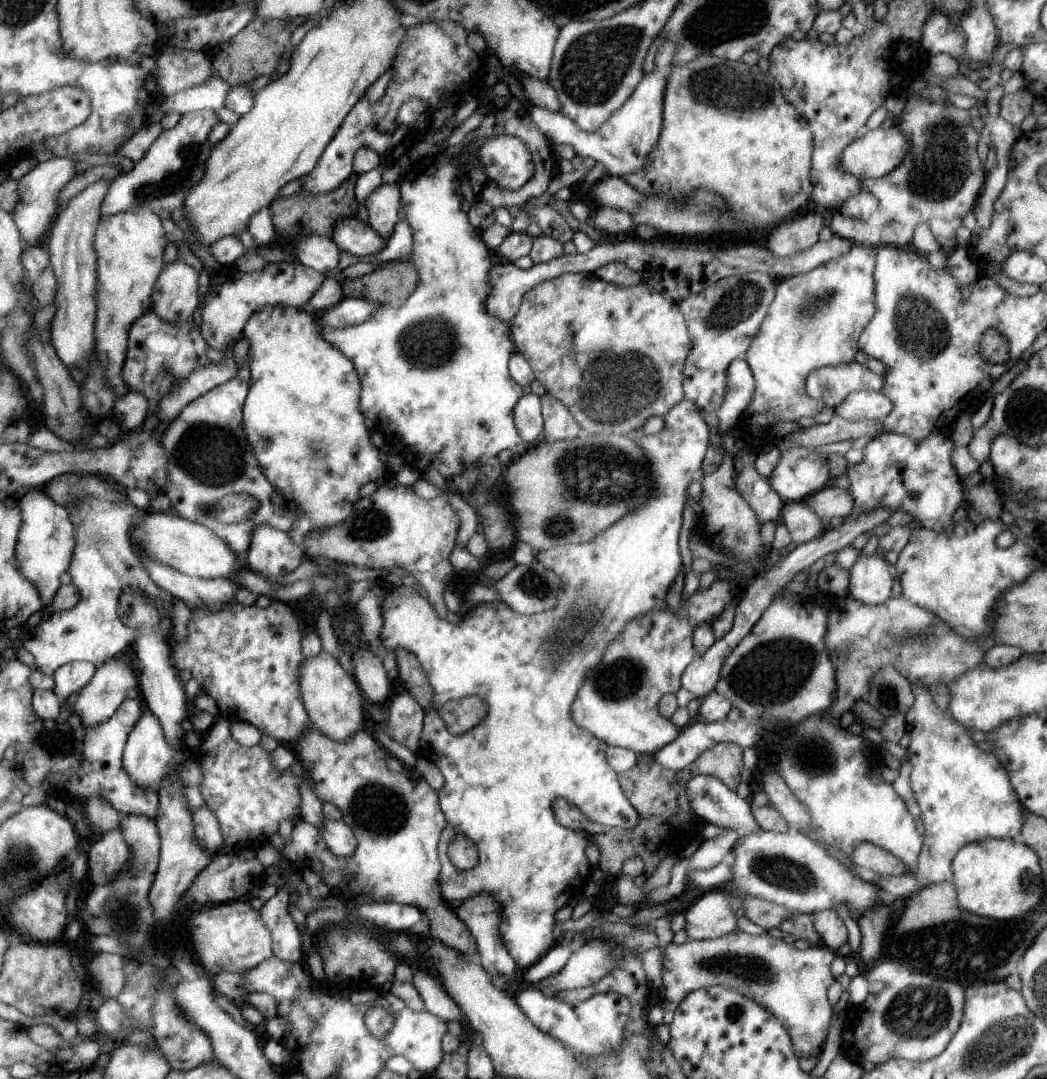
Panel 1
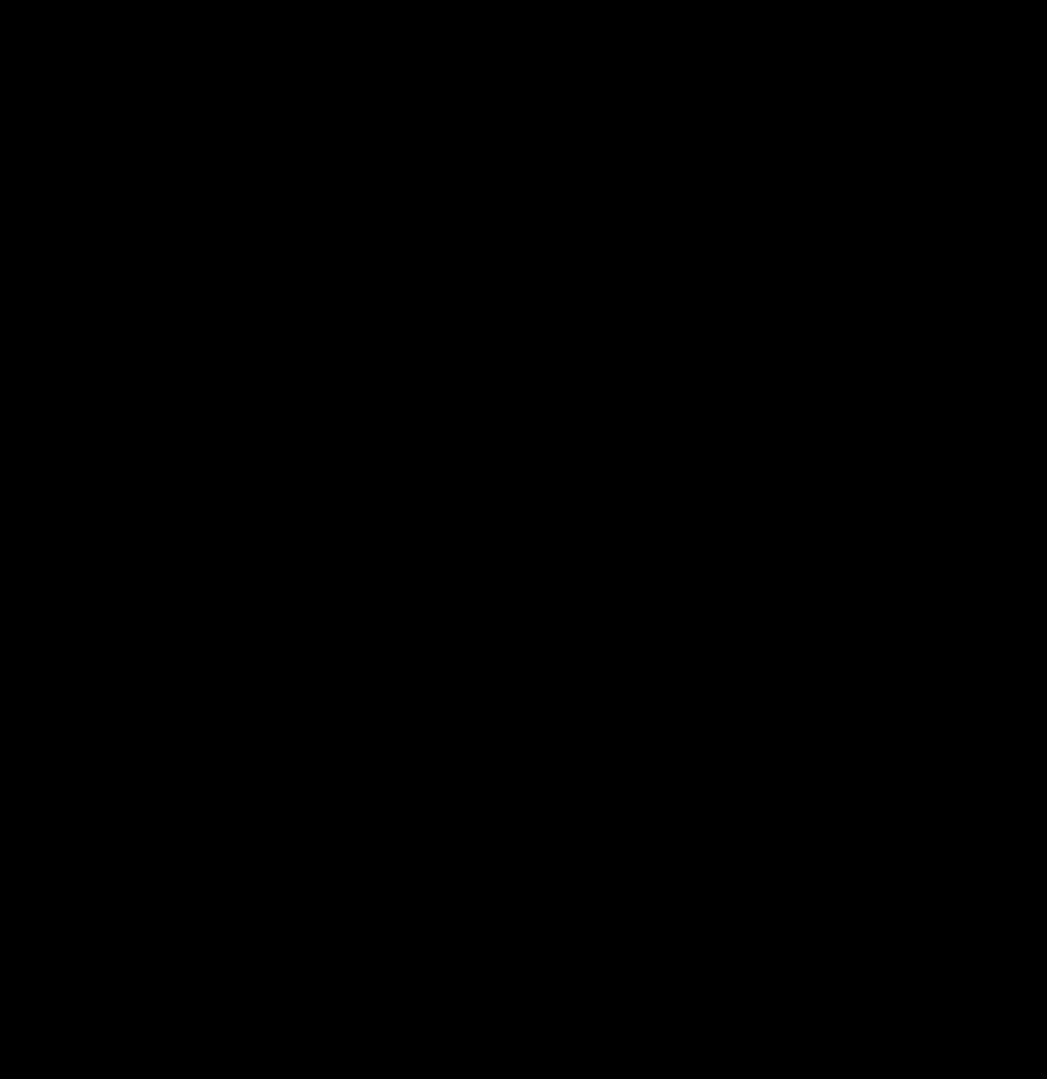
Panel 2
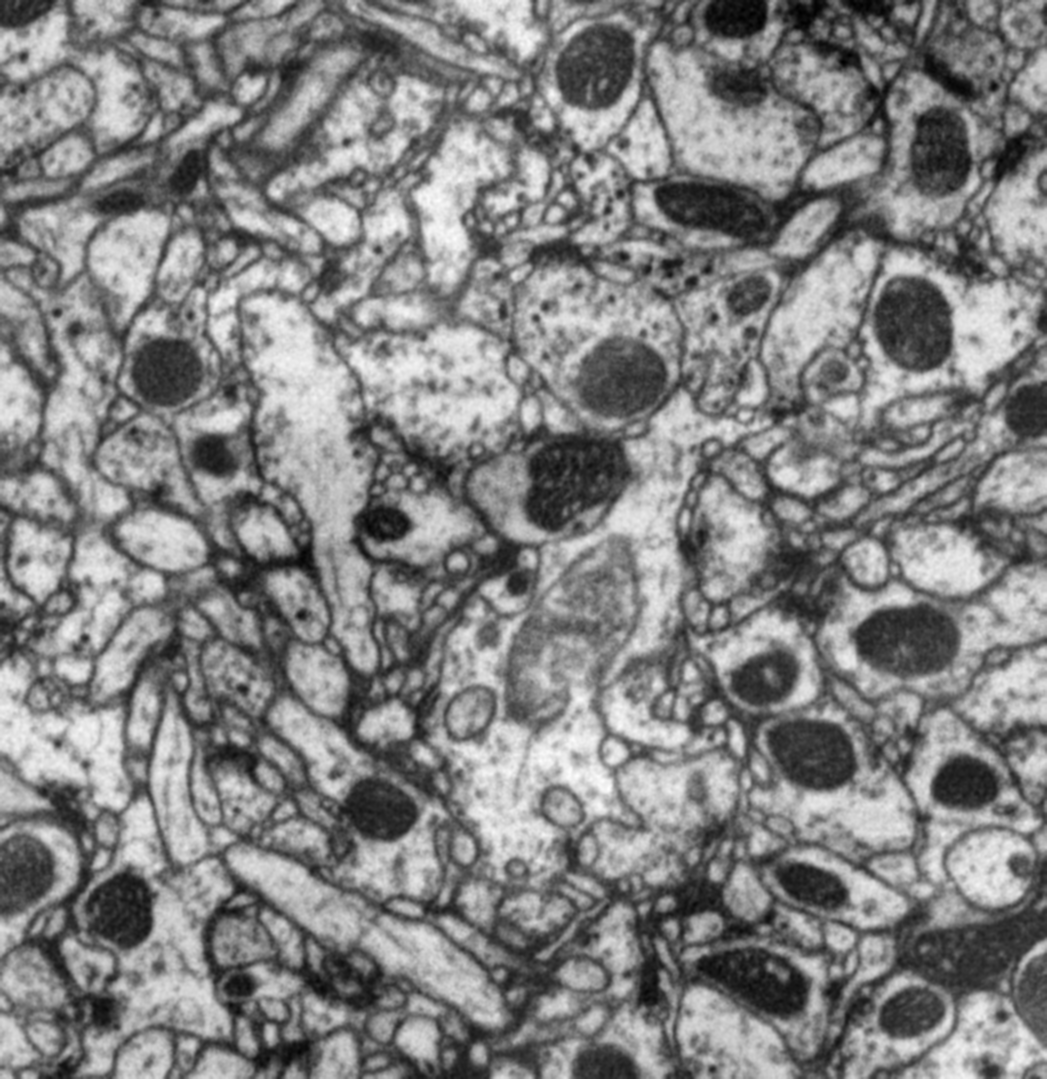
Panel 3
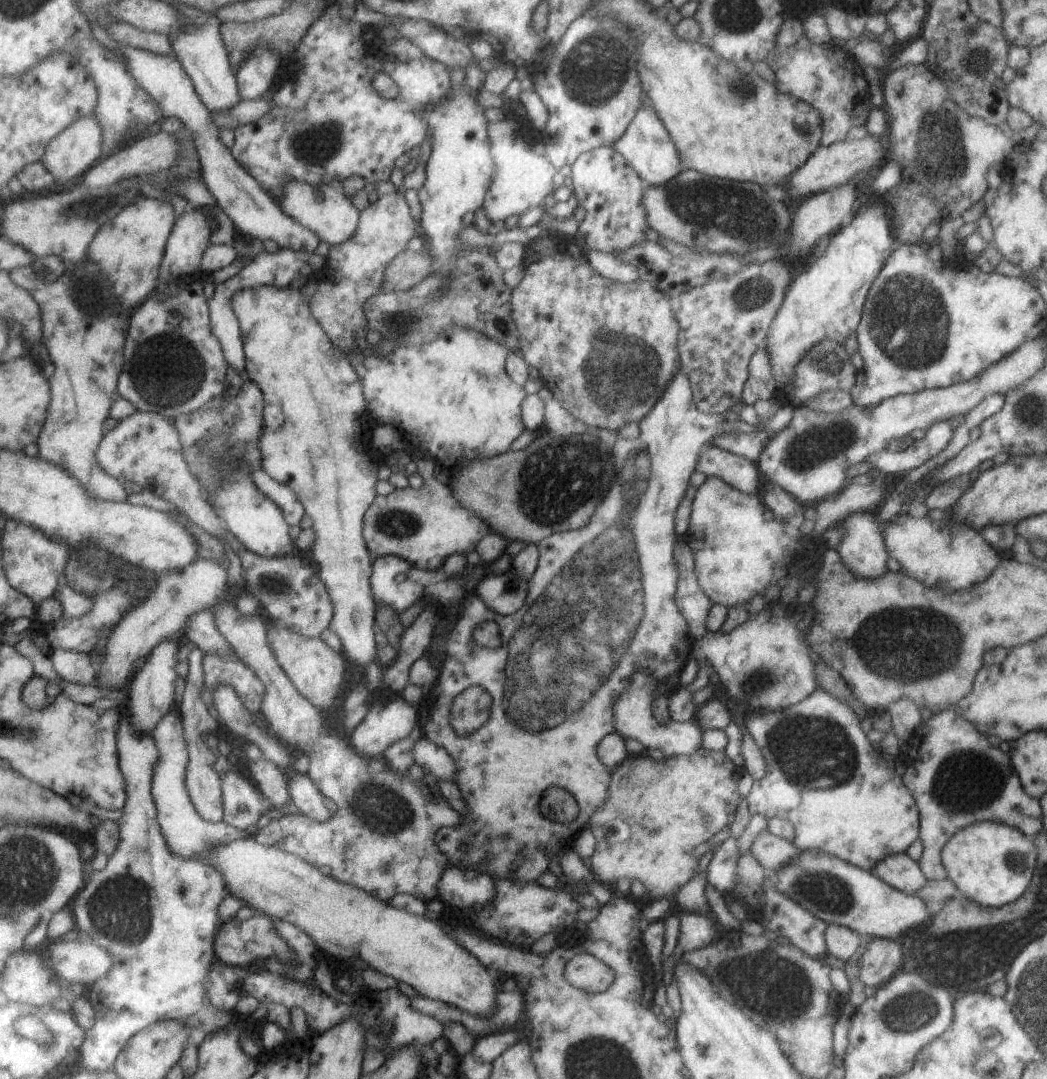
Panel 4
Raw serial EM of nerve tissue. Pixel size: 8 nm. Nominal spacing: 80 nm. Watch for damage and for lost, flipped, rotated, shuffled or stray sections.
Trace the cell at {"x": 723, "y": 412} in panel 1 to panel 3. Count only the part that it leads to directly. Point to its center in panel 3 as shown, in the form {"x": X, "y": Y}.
{"x": 754, "y": 389}

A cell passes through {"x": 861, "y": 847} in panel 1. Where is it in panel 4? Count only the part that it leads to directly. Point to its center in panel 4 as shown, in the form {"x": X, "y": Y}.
{"x": 901, "y": 872}

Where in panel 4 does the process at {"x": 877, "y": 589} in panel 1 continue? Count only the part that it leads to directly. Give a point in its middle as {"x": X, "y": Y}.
{"x": 861, "y": 549}

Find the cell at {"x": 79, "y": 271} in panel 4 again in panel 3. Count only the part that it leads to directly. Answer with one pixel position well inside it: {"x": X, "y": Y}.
{"x": 108, "y": 584}

